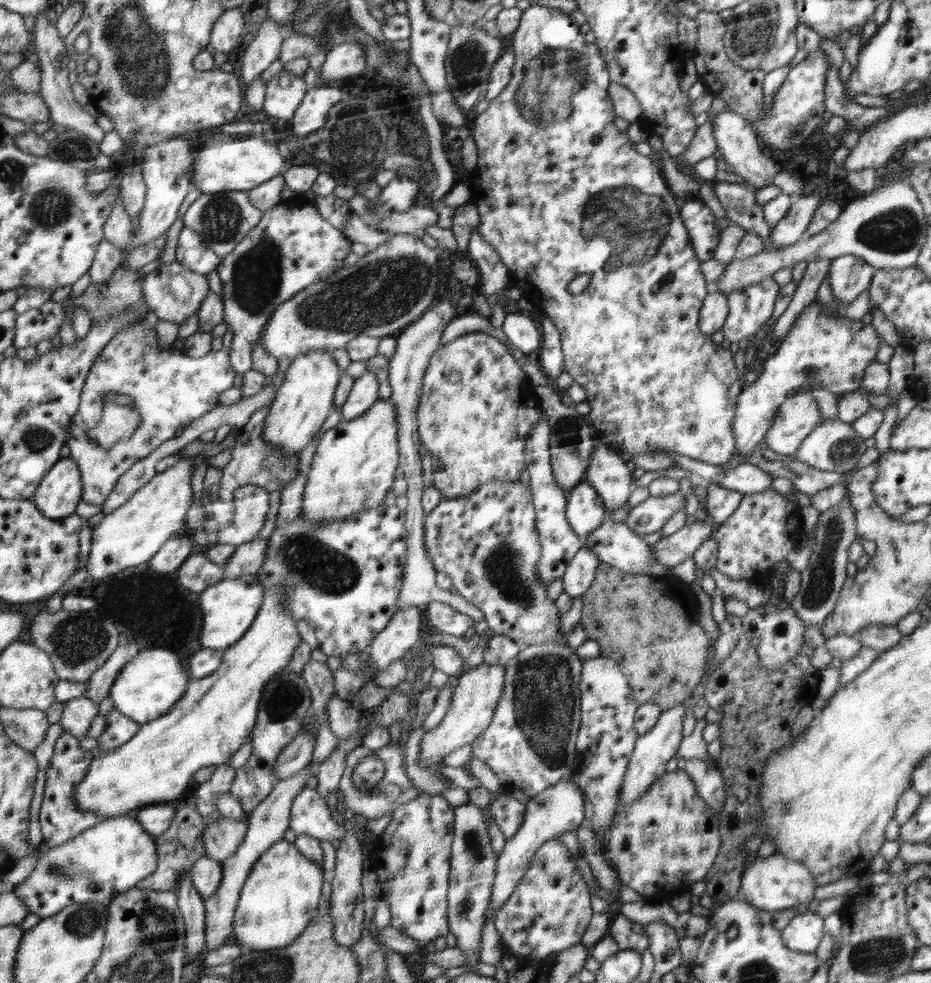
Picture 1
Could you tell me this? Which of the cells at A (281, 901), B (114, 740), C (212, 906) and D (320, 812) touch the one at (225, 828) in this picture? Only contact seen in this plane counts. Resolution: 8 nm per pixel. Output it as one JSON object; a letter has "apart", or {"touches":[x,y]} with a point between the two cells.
{"A":"apart","B":"apart","C":{"touches":[240,844]},"D":"apart"}

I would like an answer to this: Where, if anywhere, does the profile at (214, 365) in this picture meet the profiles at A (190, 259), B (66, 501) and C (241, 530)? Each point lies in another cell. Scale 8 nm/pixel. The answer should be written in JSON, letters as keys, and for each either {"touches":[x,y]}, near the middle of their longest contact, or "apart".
{"A":"apart","B":{"touches":[80,475]},"C":"apart"}

